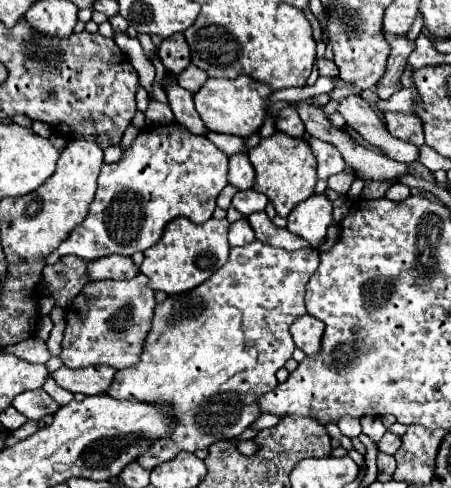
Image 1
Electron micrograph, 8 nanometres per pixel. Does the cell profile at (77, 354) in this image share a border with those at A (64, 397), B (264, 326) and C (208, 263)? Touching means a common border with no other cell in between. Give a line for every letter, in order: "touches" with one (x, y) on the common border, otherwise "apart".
A: apart
B: touches (145, 341)
C: touches (148, 281)

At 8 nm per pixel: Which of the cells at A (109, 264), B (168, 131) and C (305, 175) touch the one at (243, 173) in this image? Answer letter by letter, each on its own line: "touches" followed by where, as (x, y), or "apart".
A: apart
B: touches (227, 170)
C: touches (253, 169)

